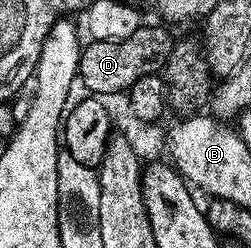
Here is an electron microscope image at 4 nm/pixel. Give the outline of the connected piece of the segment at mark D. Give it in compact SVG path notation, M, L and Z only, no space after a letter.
M139 27L129 38L121 42L101 42L91 40L82 45L79 53L78 79L83 80L88 93L100 98L108 98L114 92L126 93L137 82L137 78L145 78L162 73L169 54L173 50L175 40L163 28Z

